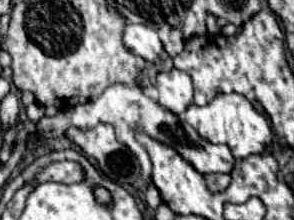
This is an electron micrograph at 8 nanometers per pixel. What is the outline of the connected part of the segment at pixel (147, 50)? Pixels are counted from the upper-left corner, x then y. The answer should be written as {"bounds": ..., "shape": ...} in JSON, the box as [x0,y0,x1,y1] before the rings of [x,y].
{"bounds":[123,23,163,61],"shape":[[[129,23],[125,27],[125,37],[123,37],[123,43],[125,47],[143,57],[145,61],[155,61],[157,57],[161,57],[163,53],[163,45],[159,41],[159,35],[155,29],[147,27],[147,25],[135,25],[135,23]]]}

